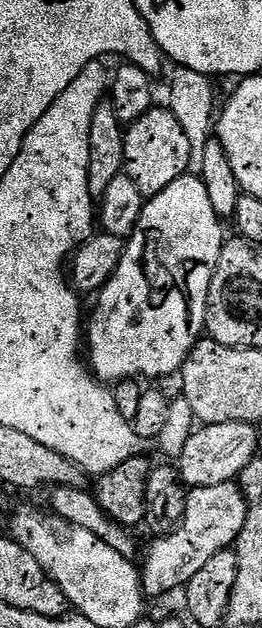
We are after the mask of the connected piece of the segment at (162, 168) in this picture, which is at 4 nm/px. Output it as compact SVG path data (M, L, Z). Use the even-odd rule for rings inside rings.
M154 106L143 118L125 128L125 170L124 175L139 186L142 198L157 196L171 182L186 175L191 162L191 145L187 142L187 135L183 132L175 114L168 107Z

